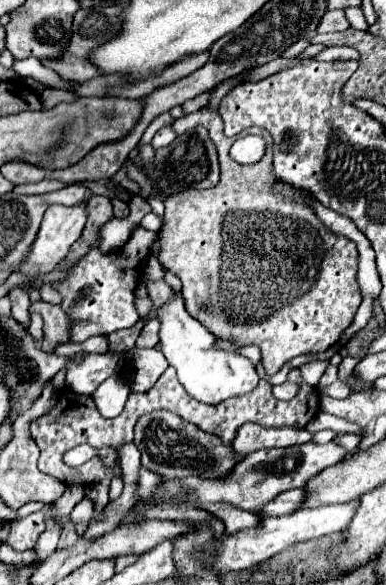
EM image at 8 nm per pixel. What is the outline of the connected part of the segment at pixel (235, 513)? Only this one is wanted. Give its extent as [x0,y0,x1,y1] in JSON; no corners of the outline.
[200,503,259,531]

